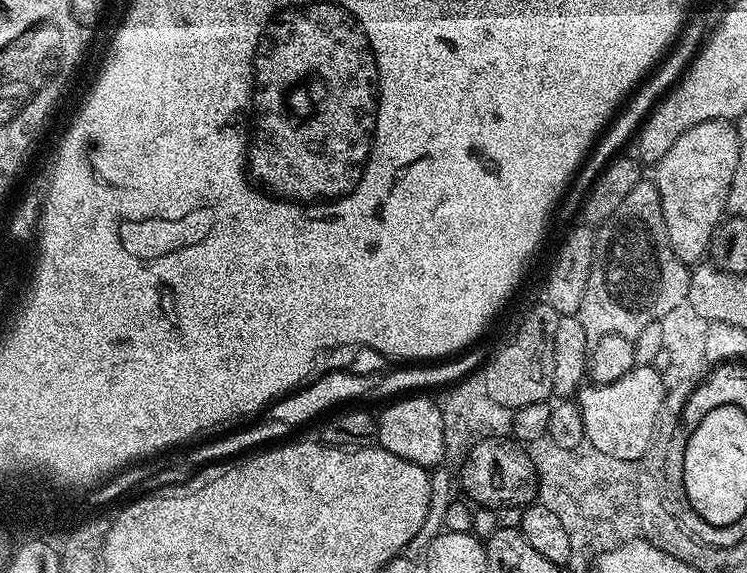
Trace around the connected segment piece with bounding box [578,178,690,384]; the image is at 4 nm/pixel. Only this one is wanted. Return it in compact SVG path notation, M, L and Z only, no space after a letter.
M641 178L638 186L626 194L622 206L618 206L610 219L595 229L594 235L596 241L590 262L590 278L586 278L586 294L582 294L578 315L582 330L586 330L587 379L592 384L609 384L616 380L618 374L629 372L636 364L634 342L638 342L638 334L642 334L646 326L671 317L673 311L686 303L690 268L676 257L670 246L666 222L662 218L662 202L651 179Z

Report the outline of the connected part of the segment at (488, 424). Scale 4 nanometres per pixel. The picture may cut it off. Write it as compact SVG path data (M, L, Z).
M471 374L445 387L438 396L442 422L444 423L444 454L449 461L463 461L468 451L478 441L490 436L507 437L512 430L512 412L498 406L486 391L483 375Z

